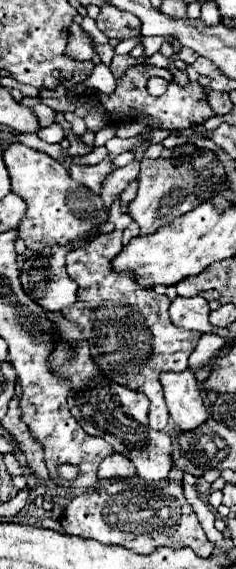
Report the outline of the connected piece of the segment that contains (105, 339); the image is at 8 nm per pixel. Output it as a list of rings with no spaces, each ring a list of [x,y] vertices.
[[[120,200],[111,206],[109,221],[115,225],[113,233],[99,235],[85,247],[67,253],[65,267],[67,275],[77,283],[77,303],[65,307],[63,313],[69,321],[79,323],[83,335],[91,343],[91,357],[103,369],[103,373],[129,389],[141,391],[149,397],[149,425],[157,431],[165,429],[169,423],[169,411],[163,399],[163,387],[159,385],[159,375],[165,371],[183,371],[187,359],[197,347],[199,333],[179,329],[169,319],[169,299],[167,295],[157,295],[153,289],[143,289],[131,277],[131,273],[111,271],[111,259],[123,249],[121,235],[131,223],[131,217],[121,213]]]

